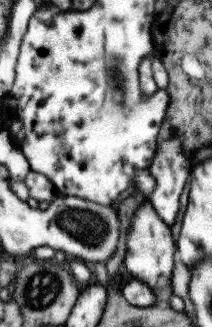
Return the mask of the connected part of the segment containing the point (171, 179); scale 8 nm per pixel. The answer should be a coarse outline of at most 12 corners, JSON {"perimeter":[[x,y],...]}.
{"perimeter":[[183,139],[156,145],[151,204],[170,228],[190,176]]}

